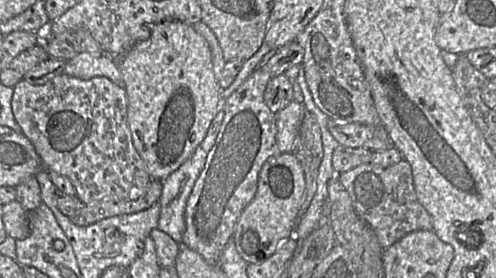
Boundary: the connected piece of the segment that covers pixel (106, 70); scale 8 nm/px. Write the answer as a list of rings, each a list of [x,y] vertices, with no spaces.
[[[78,53],[67,61],[63,73],[81,79],[104,76],[123,87],[123,78],[116,57],[108,54]]]

